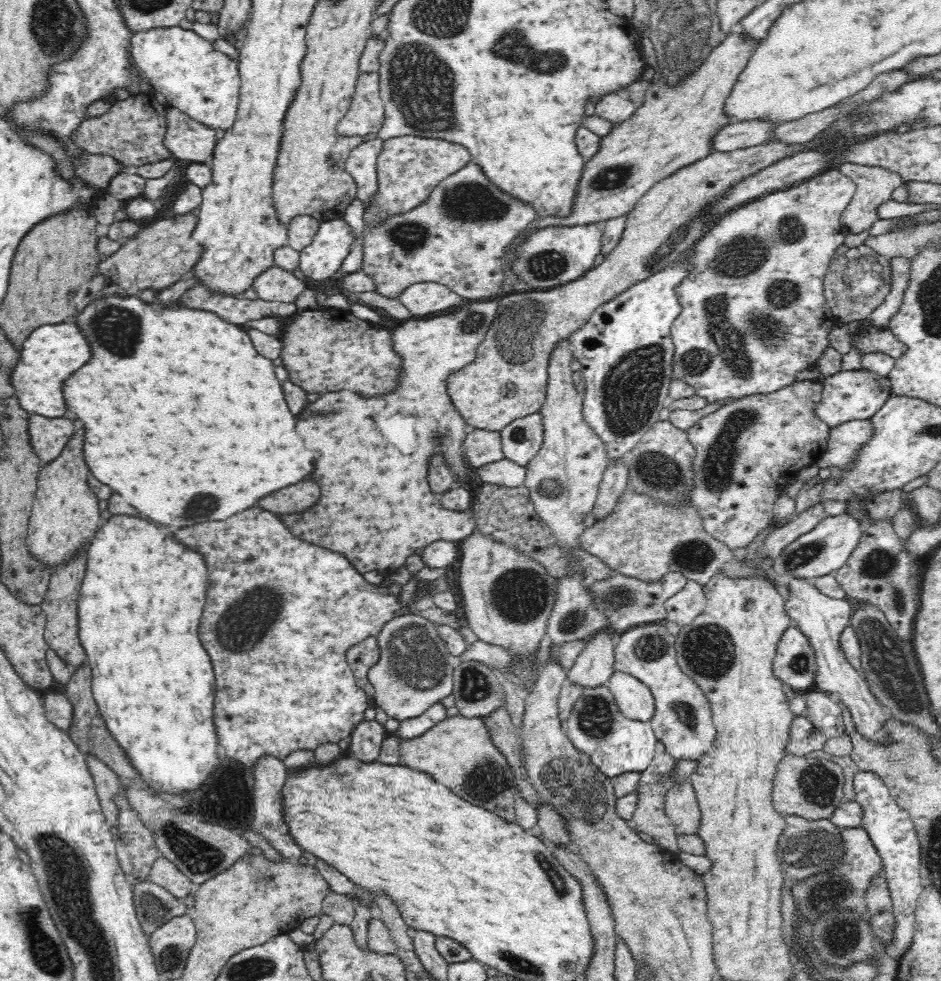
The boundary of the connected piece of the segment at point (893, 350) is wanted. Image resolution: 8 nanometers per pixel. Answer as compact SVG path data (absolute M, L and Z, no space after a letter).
M871 319L866 320L857 333L857 339L852 340L854 349L860 356L870 353L882 353L893 359L904 355L906 345L898 340L888 328L874 326Z

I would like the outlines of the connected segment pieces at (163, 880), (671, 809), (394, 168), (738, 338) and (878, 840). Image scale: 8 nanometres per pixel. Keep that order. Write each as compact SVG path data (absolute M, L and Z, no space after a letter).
M162 856L153 862L148 879L182 901L190 894L191 880L176 864Z
M676 783L665 794L664 808L676 834L697 834L701 812L692 783Z
M414 136L386 140L377 160L377 193L371 207L364 213L363 220L367 224L376 224L382 222L386 216L402 214L416 208L428 198L439 182L470 163L471 154L465 146L446 140Z
M830 169L792 187L767 193L761 198L756 198L738 206L737 209L730 210L727 214L724 214L724 217L710 232L706 233L699 242L692 246L695 248L695 255L691 260L688 278L675 288L681 304L681 313L676 318L676 325L671 327L675 346L674 379L693 386L696 395L706 398L712 403L716 400L726 400L726 398L740 399L742 396L776 392L776 390L796 382L796 372L815 368L816 360L829 347L828 332L837 323L837 319L832 317L831 310L827 307L823 285L825 274L829 271L829 265L832 263L832 256L834 256L836 248L844 244L844 238L848 234L841 216L854 196L856 187L854 181L842 174L839 169Z
M858 770L852 778L854 800L862 807L862 824L883 860L883 872L892 899L894 913L894 932L892 940L885 944L890 957L896 961L910 948L915 931L917 900L923 891L921 879L921 848L917 830L910 815L897 805L885 782L875 773Z

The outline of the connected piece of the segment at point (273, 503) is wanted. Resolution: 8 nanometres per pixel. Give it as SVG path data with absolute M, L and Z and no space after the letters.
M302 480L300 484L288 486L280 492L272 492L260 500L260 508L272 512L274 515L292 515L292 512L302 512L314 506L320 498L320 488L314 480Z

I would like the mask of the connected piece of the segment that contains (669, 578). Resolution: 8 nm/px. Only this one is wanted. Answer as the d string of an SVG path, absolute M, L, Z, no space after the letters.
M614 572L612 576L604 580L593 580L586 583L586 591L594 607L607 617L607 626L604 629L621 635L632 627L664 623L667 619L664 602L682 589L687 582L687 577L677 572L665 574L662 579L654 581L644 581Z

